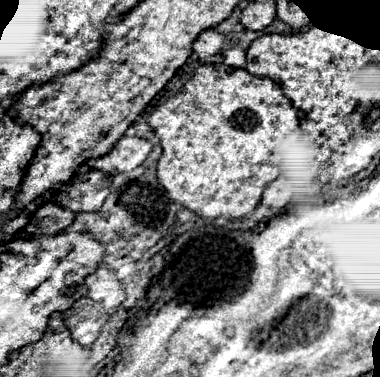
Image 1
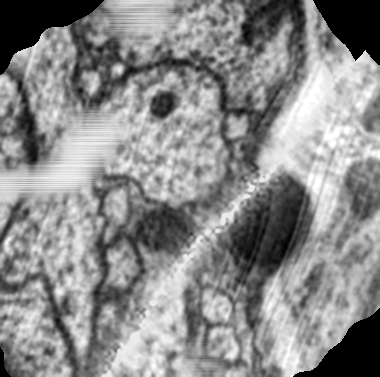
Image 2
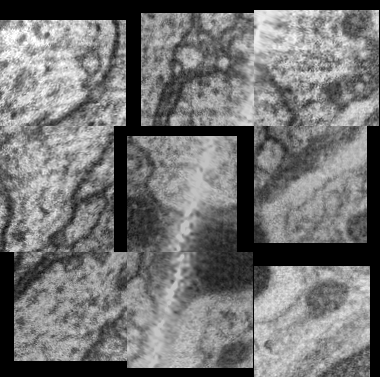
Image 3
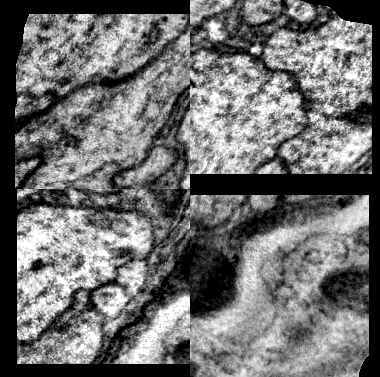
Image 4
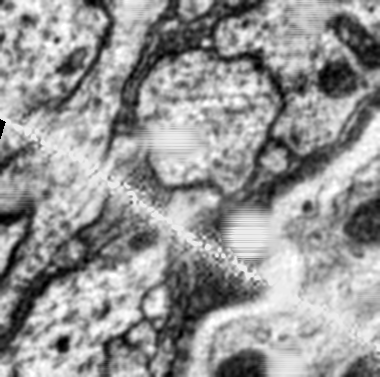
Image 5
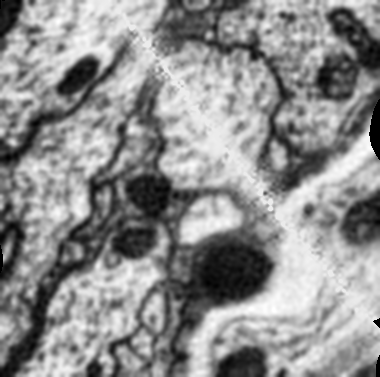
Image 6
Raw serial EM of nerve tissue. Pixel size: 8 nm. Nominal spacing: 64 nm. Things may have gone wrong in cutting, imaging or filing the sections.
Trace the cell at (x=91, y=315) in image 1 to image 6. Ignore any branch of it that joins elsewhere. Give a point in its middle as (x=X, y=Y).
(x=143, y=343)

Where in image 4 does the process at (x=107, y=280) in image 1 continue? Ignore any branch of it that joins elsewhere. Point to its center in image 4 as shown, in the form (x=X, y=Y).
(x=132, y=277)

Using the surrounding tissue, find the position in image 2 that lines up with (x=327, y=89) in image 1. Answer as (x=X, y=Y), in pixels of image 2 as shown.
(x=209, y=30)

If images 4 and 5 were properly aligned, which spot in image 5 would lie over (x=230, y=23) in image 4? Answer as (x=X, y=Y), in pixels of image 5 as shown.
(x=173, y=25)

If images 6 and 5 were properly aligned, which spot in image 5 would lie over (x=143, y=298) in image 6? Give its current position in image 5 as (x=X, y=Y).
(x=148, y=294)

